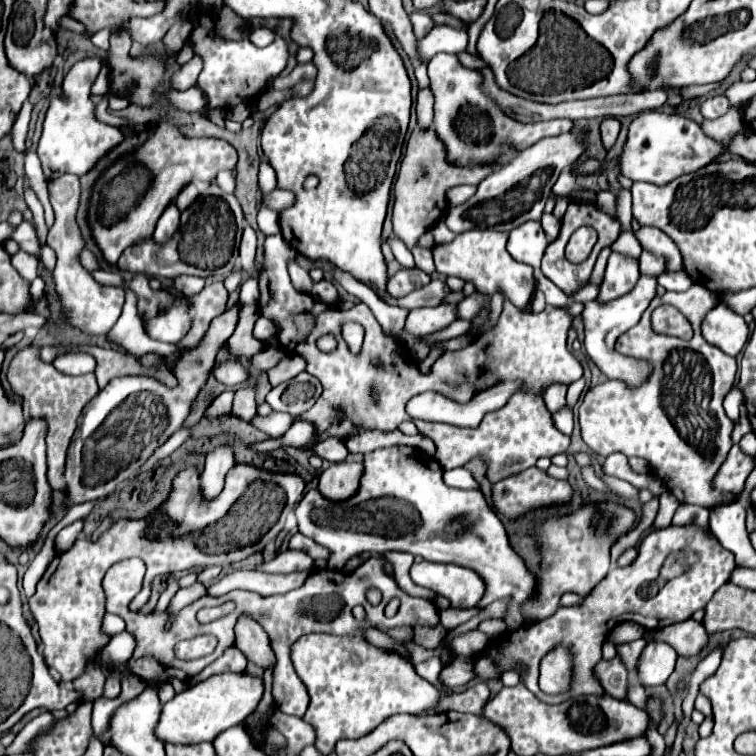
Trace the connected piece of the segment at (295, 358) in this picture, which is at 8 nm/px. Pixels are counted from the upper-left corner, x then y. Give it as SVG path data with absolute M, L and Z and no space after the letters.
M287 355L277 367L269 369L269 373L267 373L269 375L269 383L275 387L275 385L279 385L283 381L289 381L297 373L305 371L305 367L307 367L307 361L303 357L299 357L299 355Z

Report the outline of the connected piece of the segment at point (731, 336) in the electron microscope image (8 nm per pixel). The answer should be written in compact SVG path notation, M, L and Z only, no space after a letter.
M723 301L707 313L701 329L703 329L703 337L711 345L719 347L723 353L727 353L731 357L735 357L743 349L743 345L749 337L745 319L741 315L733 313L733 309L729 309Z

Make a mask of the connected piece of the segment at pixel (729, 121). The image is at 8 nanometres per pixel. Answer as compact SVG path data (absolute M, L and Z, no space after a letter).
M734 106L731 107L731 111L727 115L703 123L705 135L709 135L717 143L721 143L723 149L729 149L733 135L744 128L743 113L740 108Z

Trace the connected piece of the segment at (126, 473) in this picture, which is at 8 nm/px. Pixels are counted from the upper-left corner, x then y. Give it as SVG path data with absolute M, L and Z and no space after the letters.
M237 303L221 313L215 321L211 321L203 341L181 353L171 369L179 381L175 389L169 389L151 375L115 377L115 381L109 381L107 387L87 403L79 419L79 427L71 439L63 473L65 503L69 507L111 495L141 469L157 447L161 447L177 429L181 429L191 413L193 401L205 387L211 369L215 367L217 353L235 331L239 307L241 305Z

